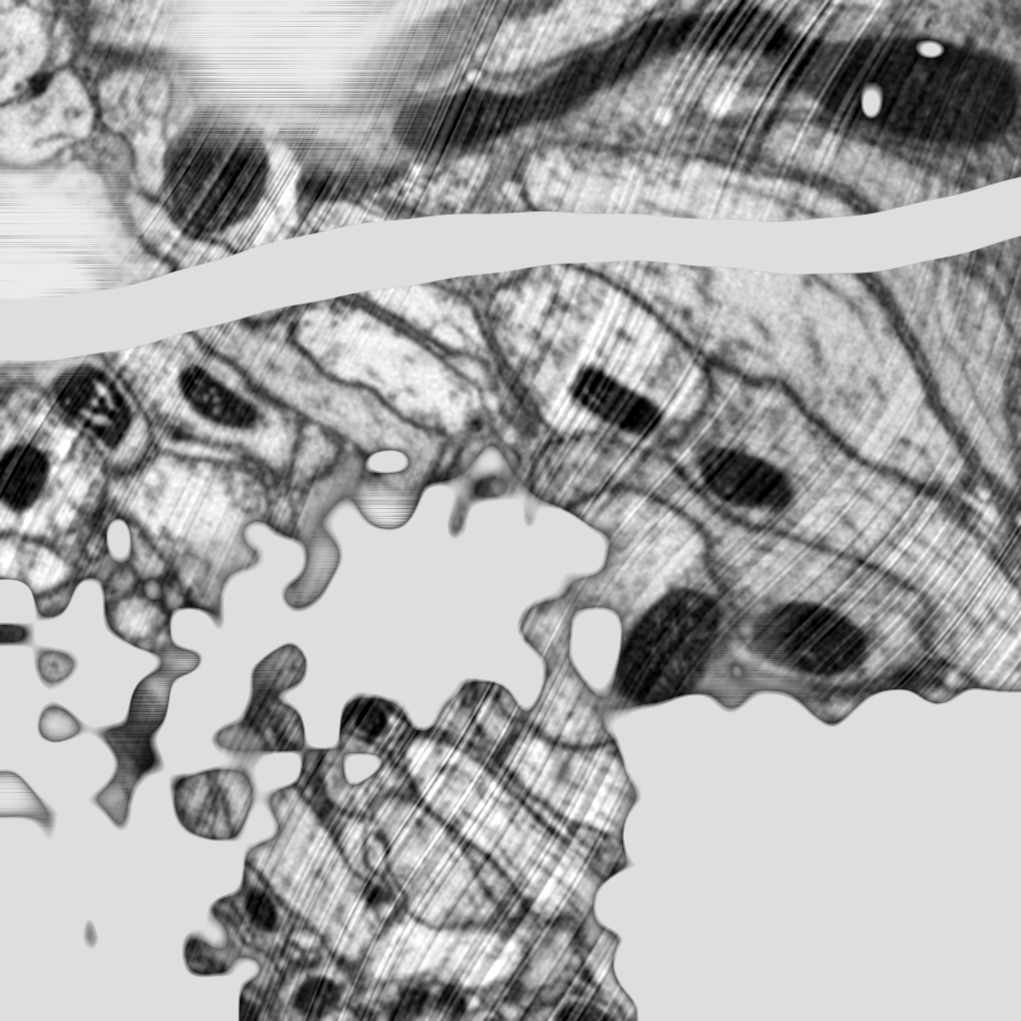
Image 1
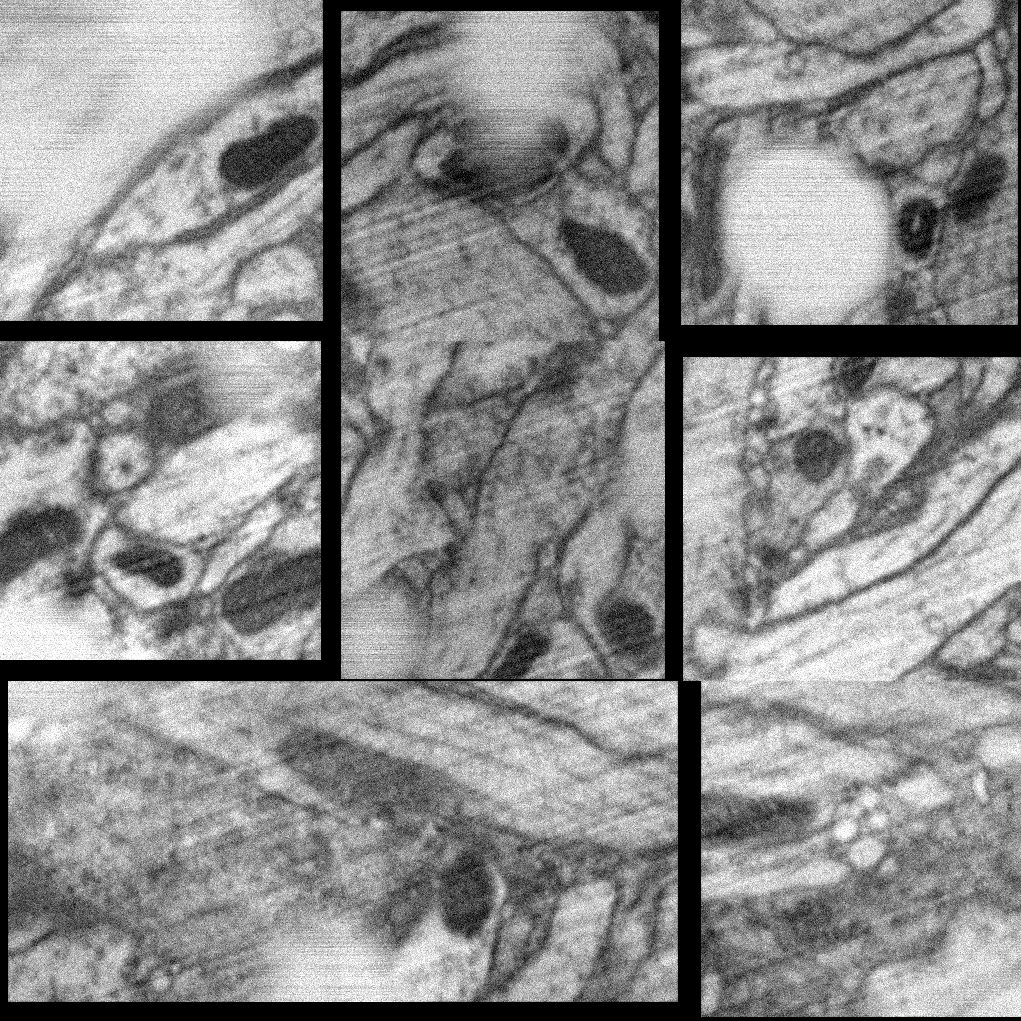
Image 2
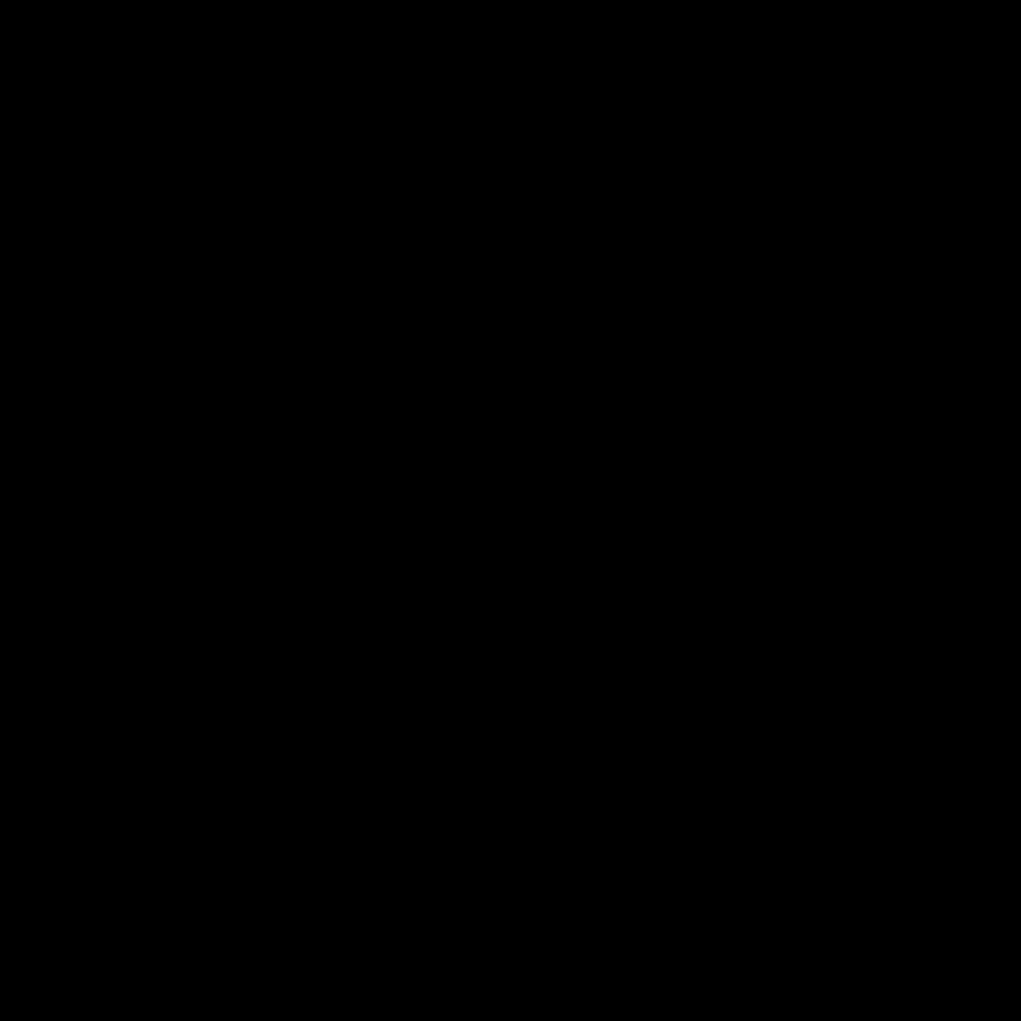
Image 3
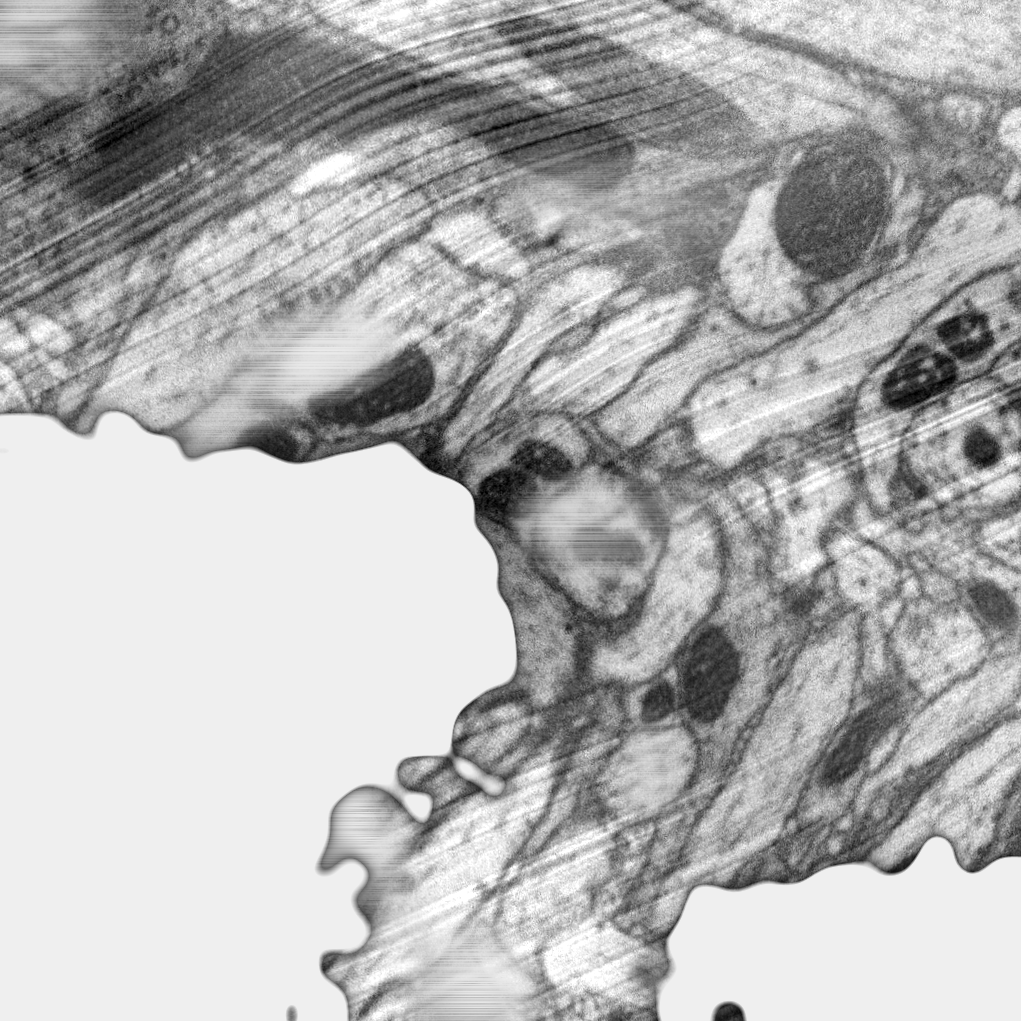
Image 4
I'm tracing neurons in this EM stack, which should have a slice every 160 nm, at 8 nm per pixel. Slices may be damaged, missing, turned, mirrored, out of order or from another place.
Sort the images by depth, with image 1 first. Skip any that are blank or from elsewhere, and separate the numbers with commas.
1, 4, 2

